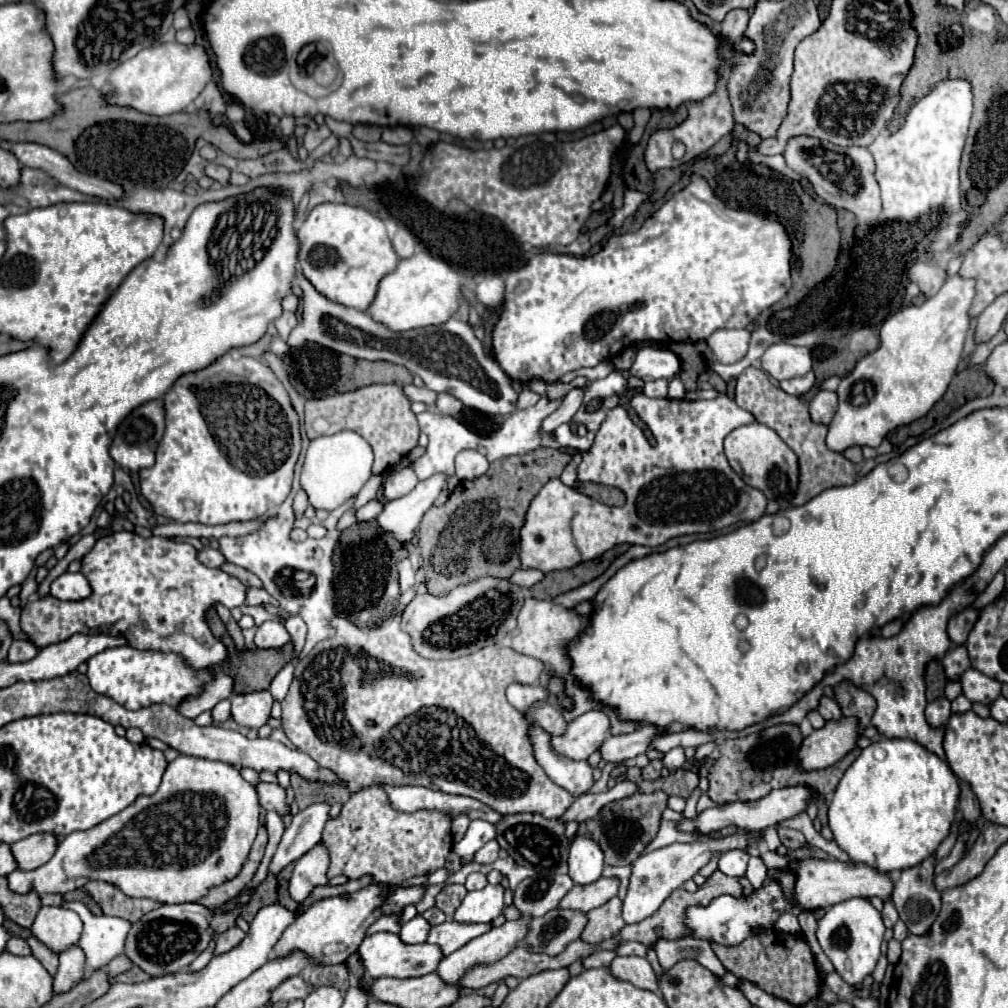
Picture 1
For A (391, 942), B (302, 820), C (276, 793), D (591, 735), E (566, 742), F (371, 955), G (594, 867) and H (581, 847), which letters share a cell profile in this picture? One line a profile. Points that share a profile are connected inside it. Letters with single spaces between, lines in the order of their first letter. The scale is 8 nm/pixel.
A F
B
C
D E
G H

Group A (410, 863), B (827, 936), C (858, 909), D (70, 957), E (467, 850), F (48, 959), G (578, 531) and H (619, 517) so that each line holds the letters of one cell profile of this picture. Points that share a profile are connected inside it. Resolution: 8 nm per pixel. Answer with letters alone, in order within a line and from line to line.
A
B C
D
E
F
G H

